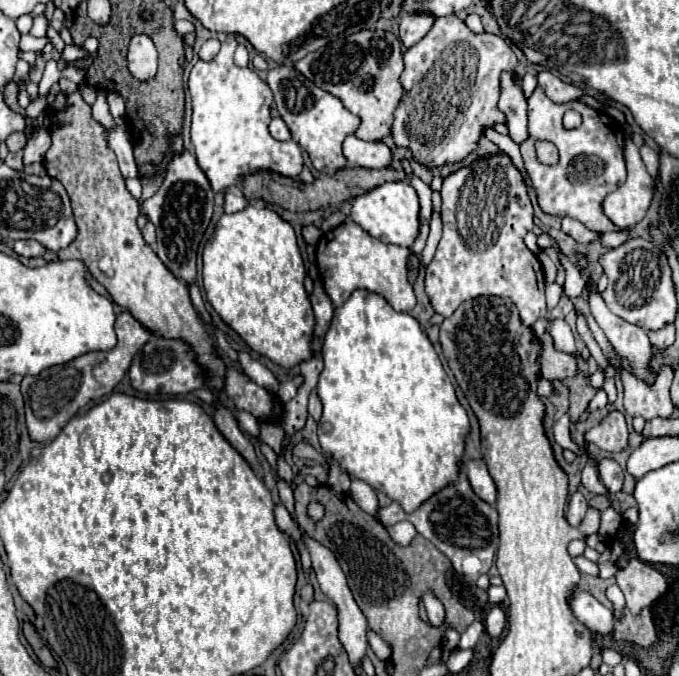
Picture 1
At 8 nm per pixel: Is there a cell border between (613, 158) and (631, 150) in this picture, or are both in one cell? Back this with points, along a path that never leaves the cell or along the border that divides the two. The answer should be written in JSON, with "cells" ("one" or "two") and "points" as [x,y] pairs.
{"cells":"two","points":[[622,183],[626,180],[627,177],[627,158],[624,157],[624,145],[628,137]]}

